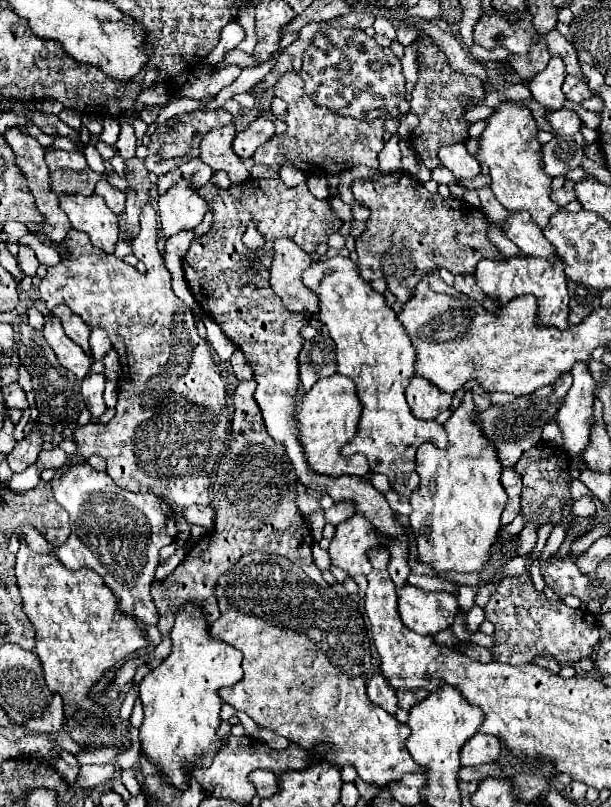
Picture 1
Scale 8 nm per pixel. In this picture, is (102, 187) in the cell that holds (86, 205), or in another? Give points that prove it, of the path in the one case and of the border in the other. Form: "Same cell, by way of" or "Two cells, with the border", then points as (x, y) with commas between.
Two cells, with the border (93, 194), (101, 196), (101, 198), (103, 198), (103, 200), (105, 200), (105, 202), (107, 203), (107, 206), (115, 214), (118, 215)

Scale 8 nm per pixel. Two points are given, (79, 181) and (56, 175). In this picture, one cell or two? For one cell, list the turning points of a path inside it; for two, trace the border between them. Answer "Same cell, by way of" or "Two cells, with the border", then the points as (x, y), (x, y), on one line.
Same cell, by way of (66, 185)

